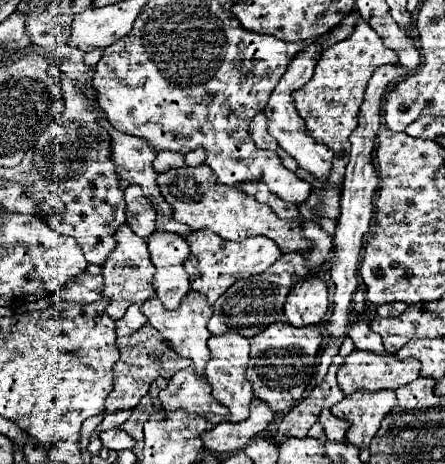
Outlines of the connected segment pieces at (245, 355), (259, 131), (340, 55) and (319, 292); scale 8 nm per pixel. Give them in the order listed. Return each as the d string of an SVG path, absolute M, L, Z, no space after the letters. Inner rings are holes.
M223 333L223 335L217 335L217 337L209 339L209 351L211 351L211 359L205 367L205 377L211 385L213 397L221 405L225 405L231 411L231 415L227 419L227 417L210 414L205 415L205 419L210 420L215 425L225 421L243 421L243 419L247 419L249 417L249 403L253 399L251 383L245 379L245 367L249 363L249 339L245 339L239 333Z
M257 113L251 121L251 127L249 127L249 133L255 141L257 147L261 149L269 149L269 131L267 131L267 119L263 117L263 113Z
M359 19L357 27L353 27L353 35L349 35L349 39L343 39L341 43L335 43L333 47L327 47L315 67L311 81L293 93L295 109L305 119L305 127L309 129L311 137L319 141L323 135L323 143L329 145L335 153L331 175L327 179L329 185L339 185L343 181L343 173L349 161L349 135L357 127L357 113L367 81L379 65L387 63L397 63L397 53L389 51L389 47L381 43L379 35L373 31L373 27L369 27L365 19Z
M309 277L299 281L287 295L285 317L295 327L317 325L329 309L329 291L323 279Z

